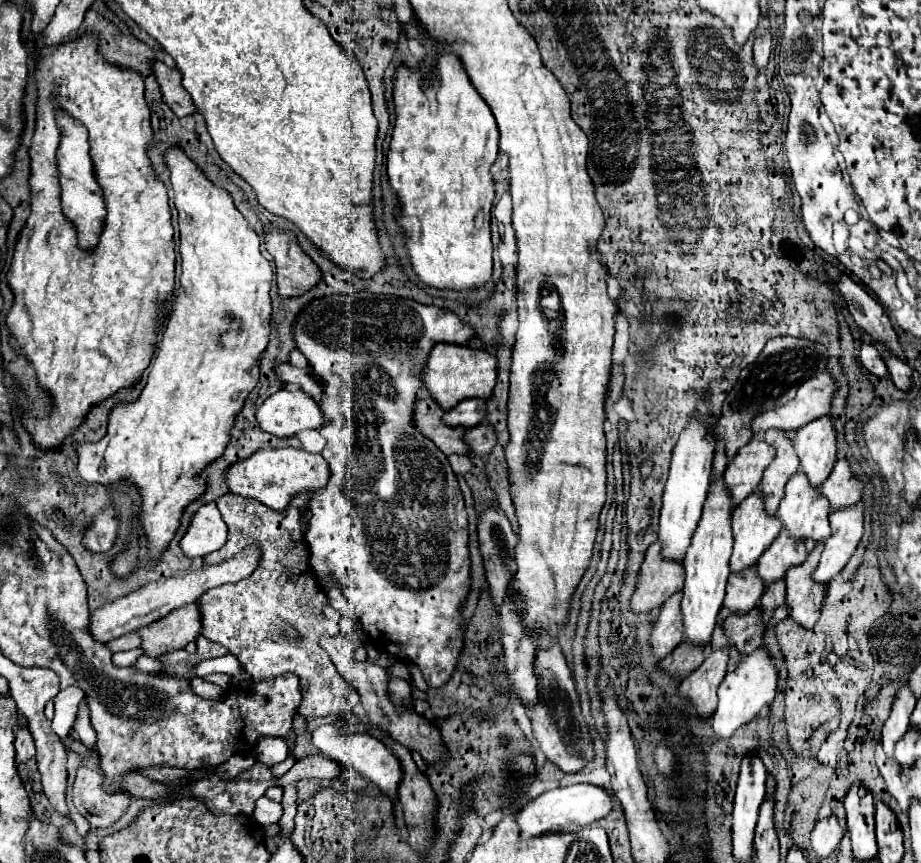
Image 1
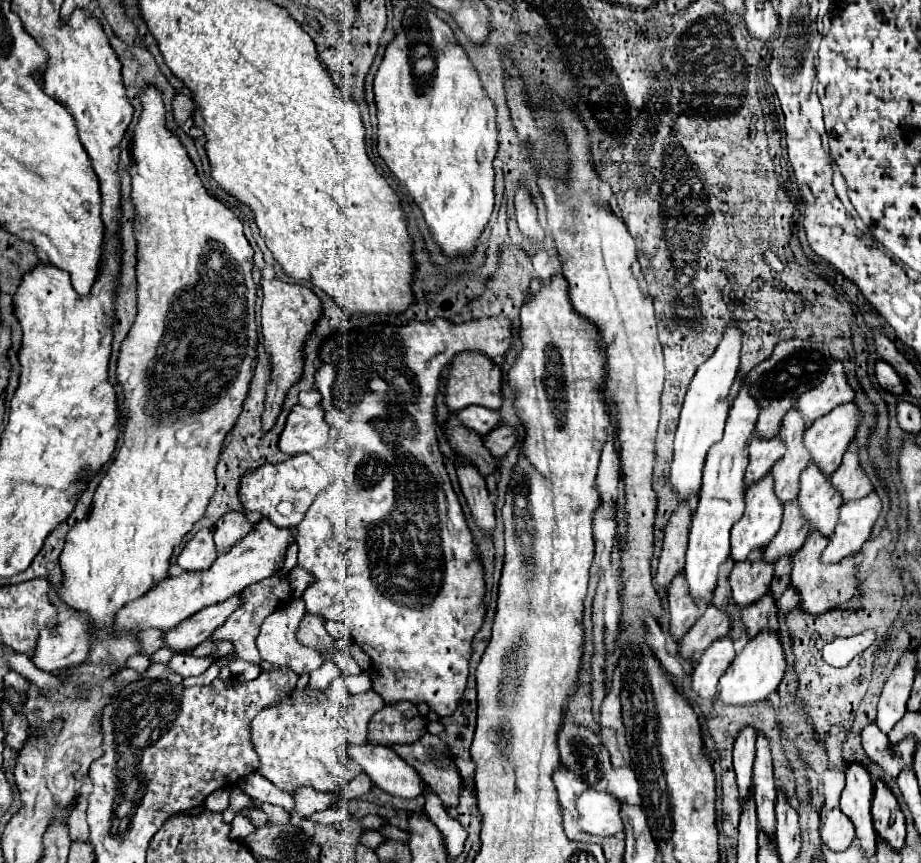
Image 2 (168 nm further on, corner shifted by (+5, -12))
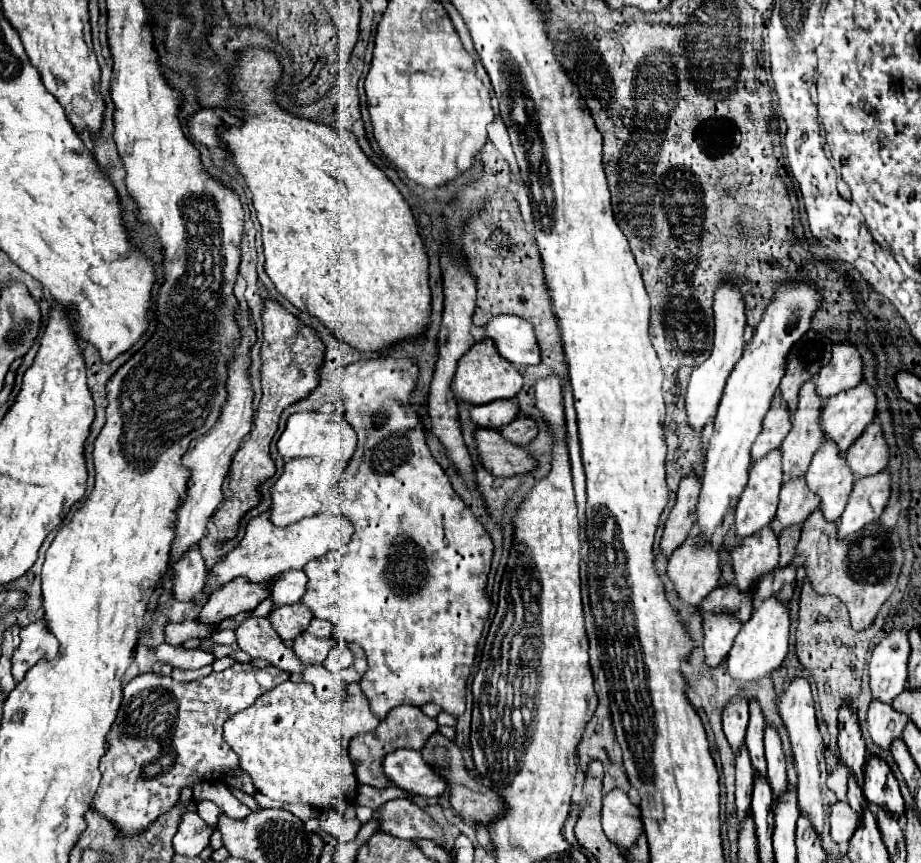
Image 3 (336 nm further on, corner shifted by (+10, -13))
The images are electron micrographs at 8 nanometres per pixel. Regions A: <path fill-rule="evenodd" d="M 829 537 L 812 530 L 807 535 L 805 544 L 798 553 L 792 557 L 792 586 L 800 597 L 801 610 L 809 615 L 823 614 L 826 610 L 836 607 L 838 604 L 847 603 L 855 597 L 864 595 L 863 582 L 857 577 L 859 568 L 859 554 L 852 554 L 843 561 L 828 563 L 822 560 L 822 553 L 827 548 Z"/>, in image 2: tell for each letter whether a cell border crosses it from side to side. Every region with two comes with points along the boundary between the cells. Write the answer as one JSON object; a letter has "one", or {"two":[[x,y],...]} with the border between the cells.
{"A":"one"}

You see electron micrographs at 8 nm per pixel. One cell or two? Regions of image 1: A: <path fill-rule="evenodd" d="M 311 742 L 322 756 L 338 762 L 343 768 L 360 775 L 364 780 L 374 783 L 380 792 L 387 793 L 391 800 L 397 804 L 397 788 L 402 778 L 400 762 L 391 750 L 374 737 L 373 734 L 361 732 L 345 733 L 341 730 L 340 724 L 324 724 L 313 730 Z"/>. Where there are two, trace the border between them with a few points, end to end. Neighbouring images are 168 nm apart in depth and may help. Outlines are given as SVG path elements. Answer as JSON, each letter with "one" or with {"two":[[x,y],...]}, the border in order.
{"A":"one"}

